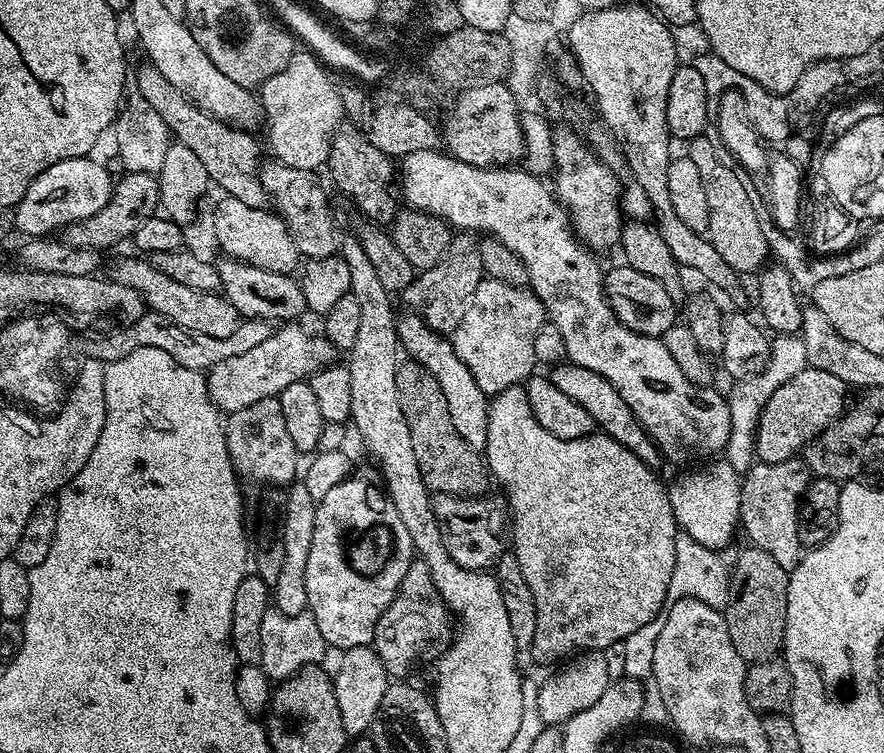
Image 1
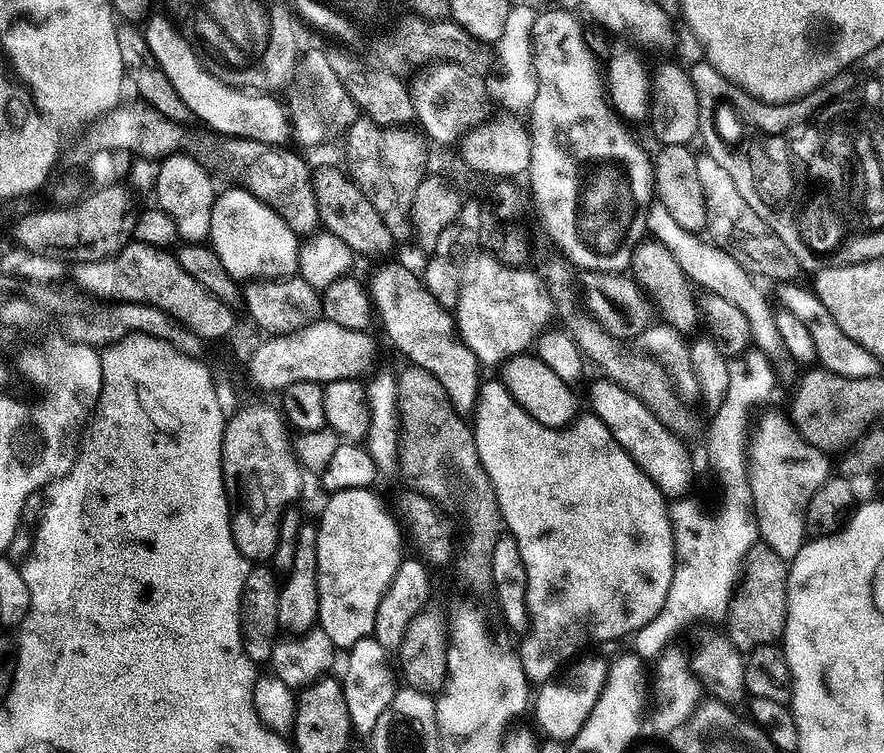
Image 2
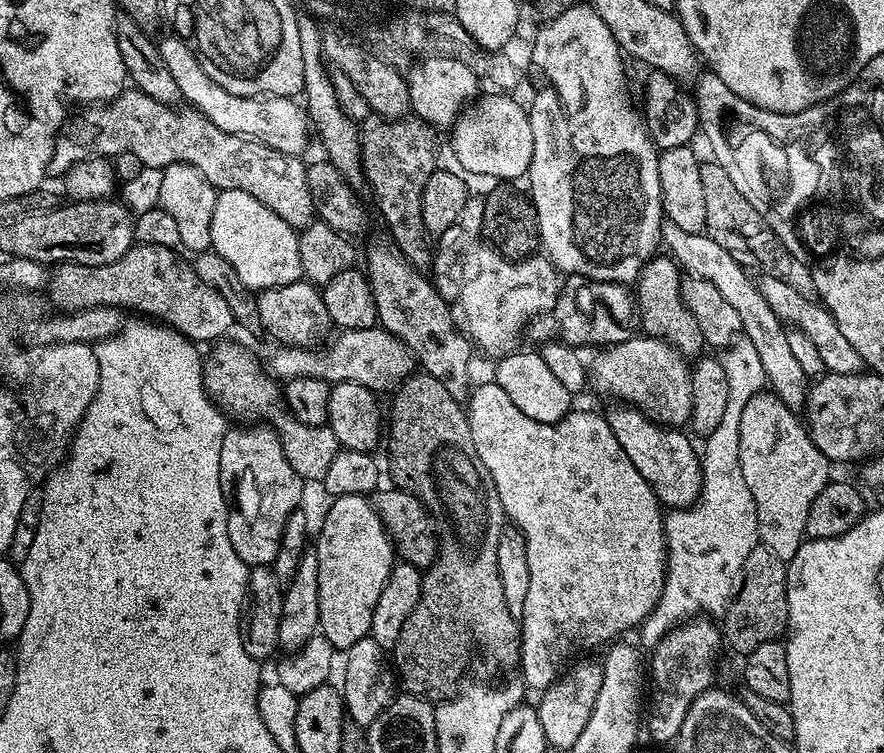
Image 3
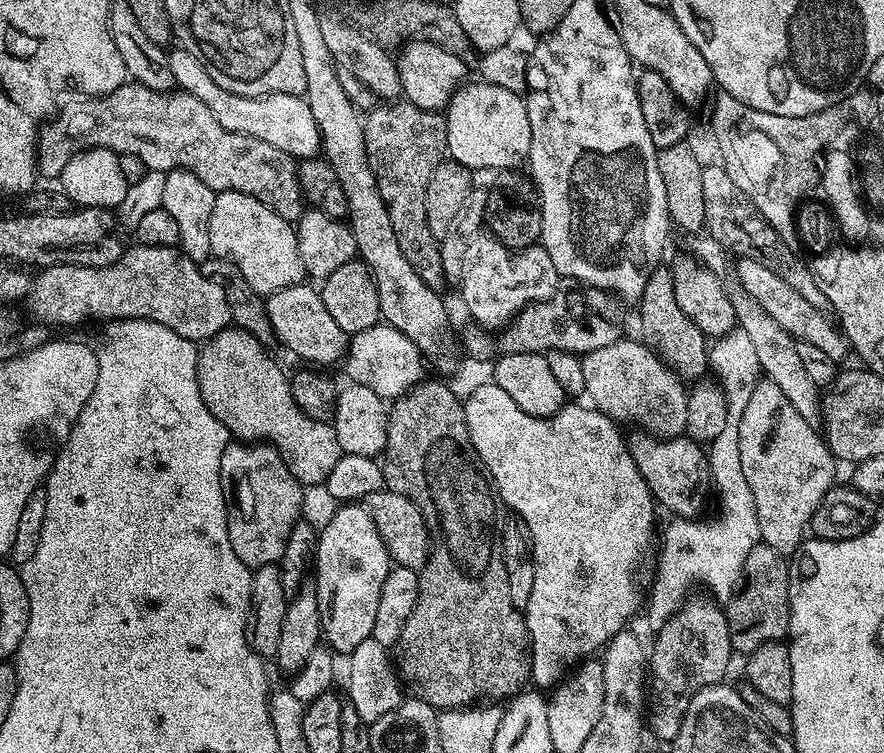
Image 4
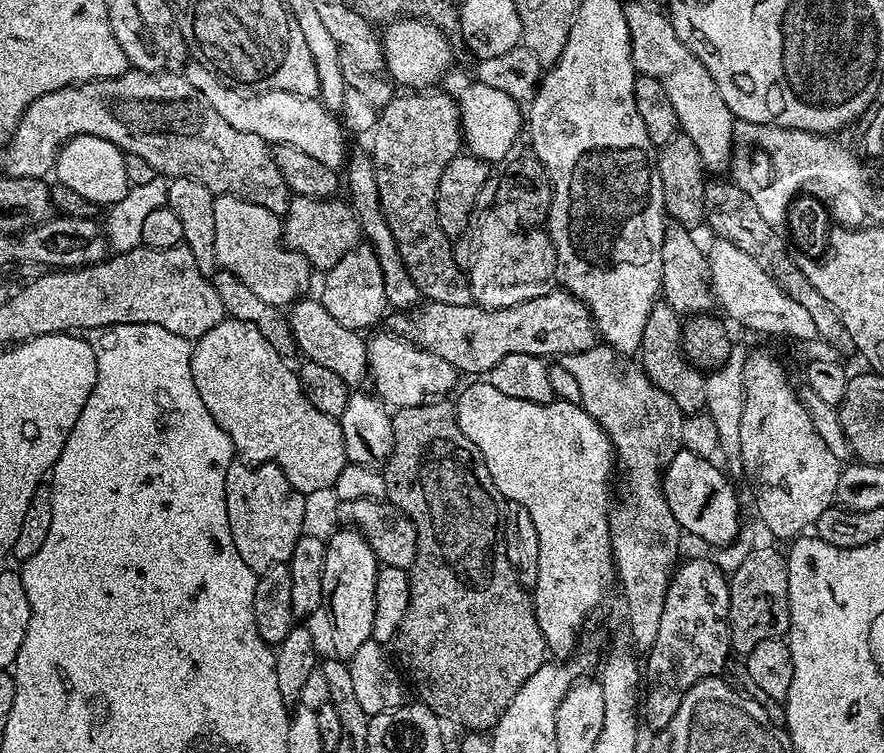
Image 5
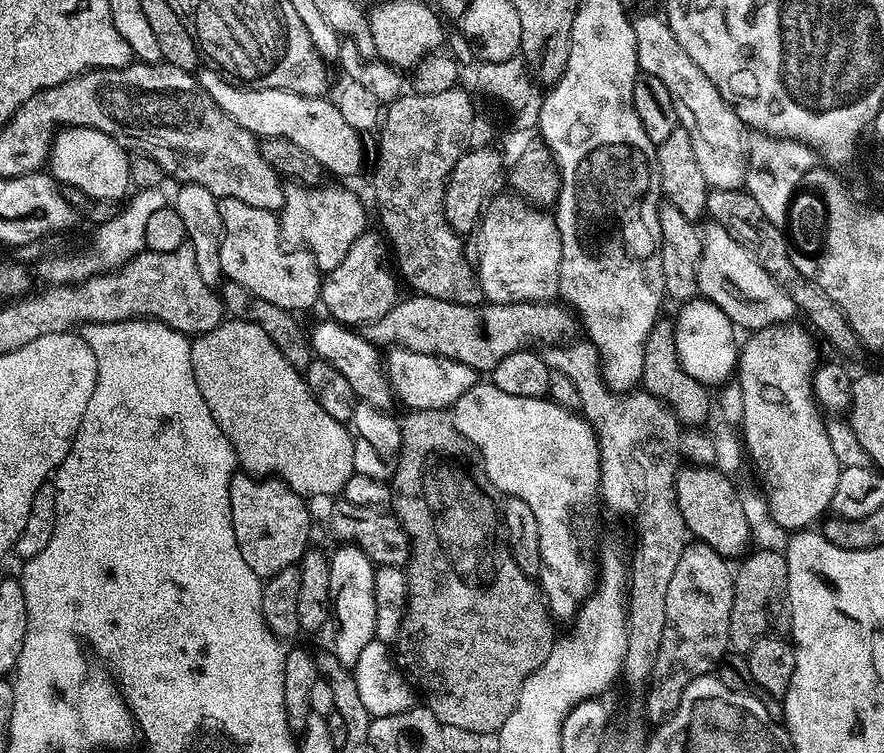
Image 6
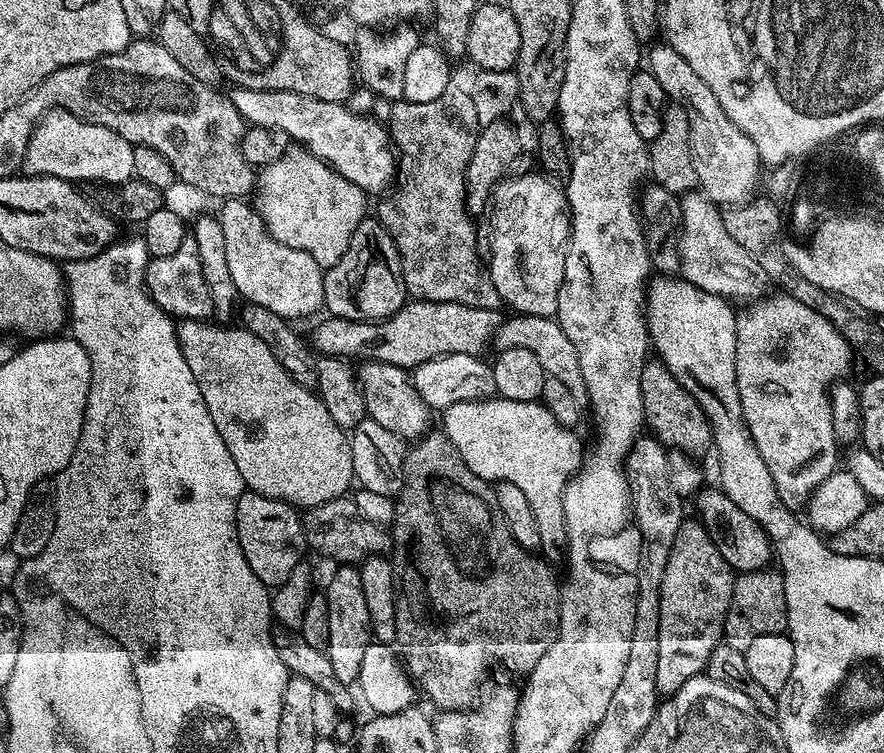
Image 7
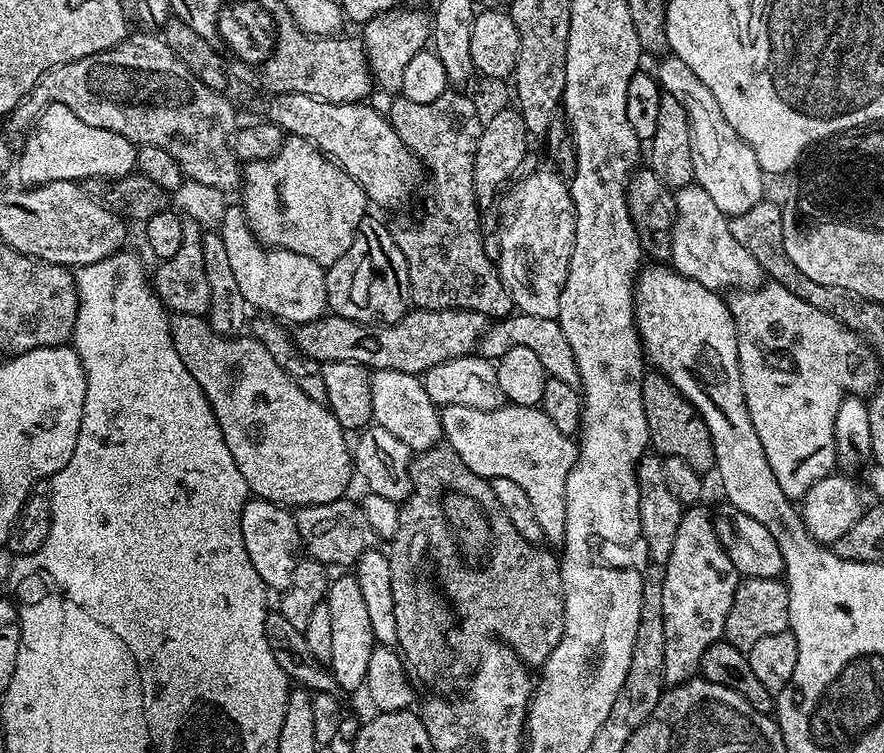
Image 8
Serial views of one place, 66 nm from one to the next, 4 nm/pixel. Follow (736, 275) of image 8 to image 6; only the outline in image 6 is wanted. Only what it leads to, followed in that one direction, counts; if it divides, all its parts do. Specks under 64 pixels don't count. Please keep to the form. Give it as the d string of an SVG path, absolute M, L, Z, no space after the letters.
M713 220L708 224L702 230L703 252L696 271L699 295L714 302L742 330L748 328L747 331L753 332L766 325L789 323L796 314L793 299L721 224Z

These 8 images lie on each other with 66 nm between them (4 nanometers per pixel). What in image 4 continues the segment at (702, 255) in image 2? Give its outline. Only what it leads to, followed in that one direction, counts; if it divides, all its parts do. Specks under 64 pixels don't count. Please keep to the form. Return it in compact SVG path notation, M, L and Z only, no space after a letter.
M735 295L732 305L735 308L737 325L747 334L750 343L756 348L759 369L767 379L774 381L786 398L790 399L790 404L794 406L802 418L806 419L808 425L819 427L823 423L822 390L815 382L811 381L810 374L803 367L802 358L798 355L799 341L770 318L762 307L748 295Z

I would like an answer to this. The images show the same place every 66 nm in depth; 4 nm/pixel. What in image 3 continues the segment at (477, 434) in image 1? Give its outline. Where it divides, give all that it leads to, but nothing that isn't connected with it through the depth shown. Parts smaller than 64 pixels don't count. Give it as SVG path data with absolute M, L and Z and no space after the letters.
M388 242L369 246L366 275L368 283L372 285L379 327L397 336L411 350L415 363L438 378L438 382L450 390L454 399L467 401L470 395L468 367L472 364L474 345L461 329L460 333L452 325L449 301L439 295L433 281L427 275L424 277L421 269Z

